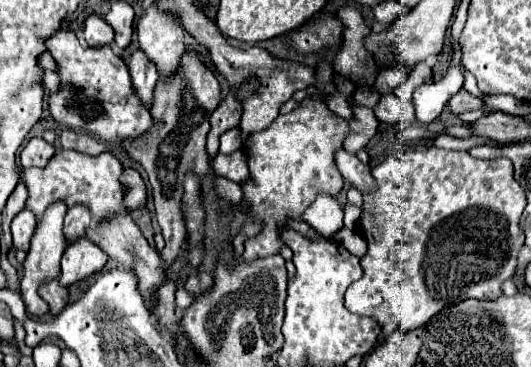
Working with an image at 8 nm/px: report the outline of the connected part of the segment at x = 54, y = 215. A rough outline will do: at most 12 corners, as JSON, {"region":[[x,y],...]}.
{"region":[[67,203],[49,205],[31,237],[21,281],[31,317],[47,303],[37,287],[59,275]]}

